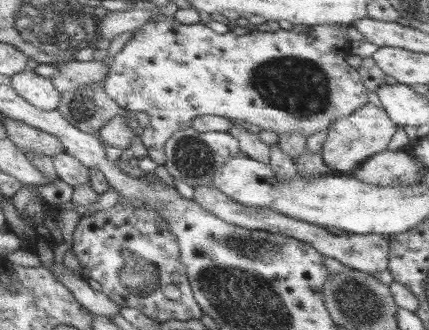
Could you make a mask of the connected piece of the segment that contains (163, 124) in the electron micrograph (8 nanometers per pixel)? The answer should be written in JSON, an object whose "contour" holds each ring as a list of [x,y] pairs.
{"contour":[[[174,16],[157,17],[146,22],[141,28],[134,30],[133,36],[125,43],[125,46],[117,53],[114,61],[110,64],[104,85],[106,93],[112,99],[115,99],[120,108],[135,112],[145,112],[149,116],[148,125],[139,130],[139,136],[147,149],[147,157],[157,163],[157,165],[163,166],[166,164],[166,143],[179,130],[192,127],[196,117],[205,115],[231,118],[231,120],[243,120],[245,123],[258,126],[261,130],[271,131],[279,135],[279,137],[283,134],[299,133],[307,139],[316,132],[326,132],[334,124],[335,120],[350,117],[357,109],[361,109],[363,105],[369,104],[367,99],[369,90],[364,85],[358,69],[353,70],[345,62],[345,58],[349,56],[349,50],[351,50],[351,42],[347,38],[347,33],[340,29],[339,25],[305,26],[299,24],[293,25],[293,28],[290,30],[281,28],[271,33],[252,29],[251,33],[237,35],[233,33],[233,30],[229,30],[225,34],[215,33],[215,31],[207,27],[203,22],[185,25],[179,23]]]}

